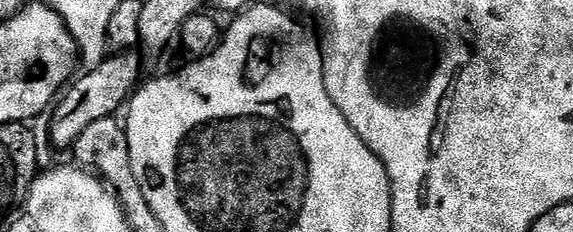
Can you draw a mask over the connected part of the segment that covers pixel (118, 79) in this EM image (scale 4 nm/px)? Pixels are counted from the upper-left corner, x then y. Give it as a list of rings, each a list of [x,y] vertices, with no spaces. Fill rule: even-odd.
[[[136,52],[113,53],[111,56],[105,58],[102,64],[98,64],[98,68],[81,73],[81,78],[78,79],[79,77],[77,77],[75,81],[63,91],[62,97],[55,103],[54,109],[51,111],[51,114],[53,113],[52,128],[48,132],[49,136],[47,135],[51,145],[55,147],[57,151],[71,151],[73,147],[75,147],[78,136],[82,136],[82,132],[86,132],[86,128],[90,128],[90,124],[94,124],[103,118],[113,117],[113,115],[117,113],[116,109],[118,109],[120,105],[121,109],[121,107],[131,99],[134,91],[142,82],[142,77],[140,78],[140,58],[138,55],[139,53]]]

